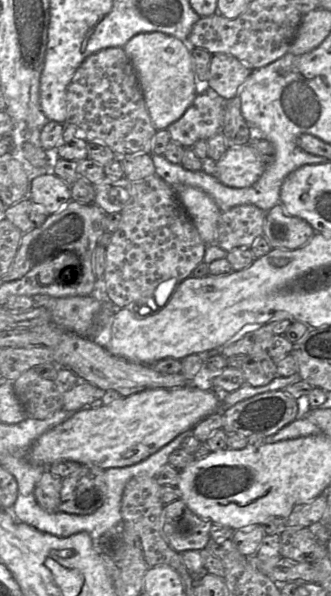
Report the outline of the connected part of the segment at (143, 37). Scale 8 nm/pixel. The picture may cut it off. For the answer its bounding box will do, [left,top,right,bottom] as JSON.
[123,32,197,130]

